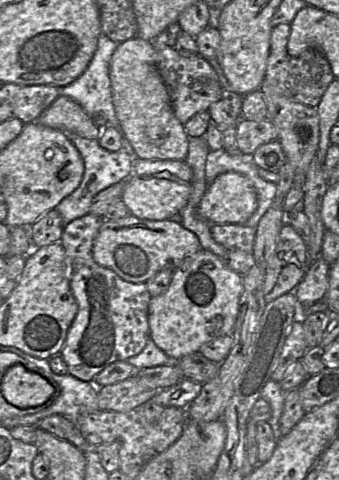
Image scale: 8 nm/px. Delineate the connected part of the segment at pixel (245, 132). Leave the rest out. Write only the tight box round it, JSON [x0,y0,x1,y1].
[236,118,278,156]

